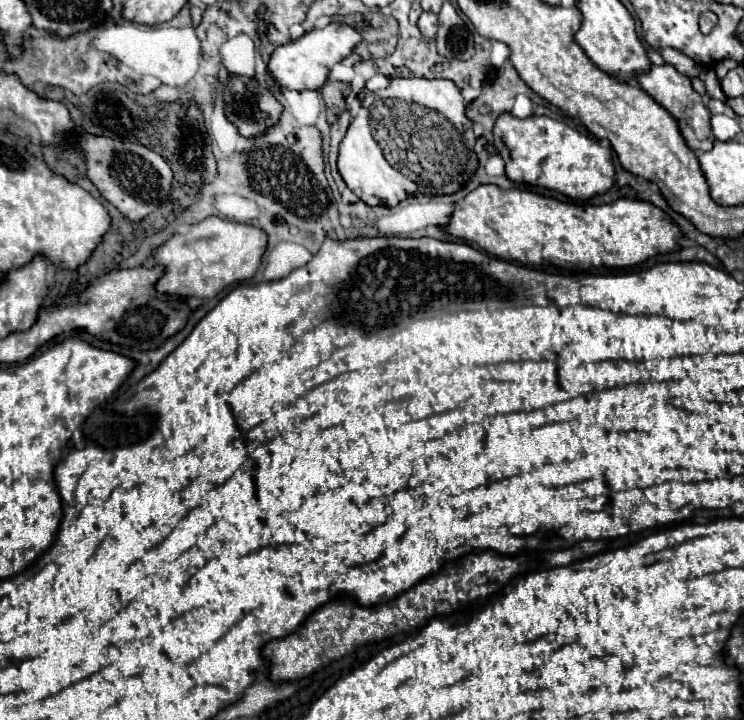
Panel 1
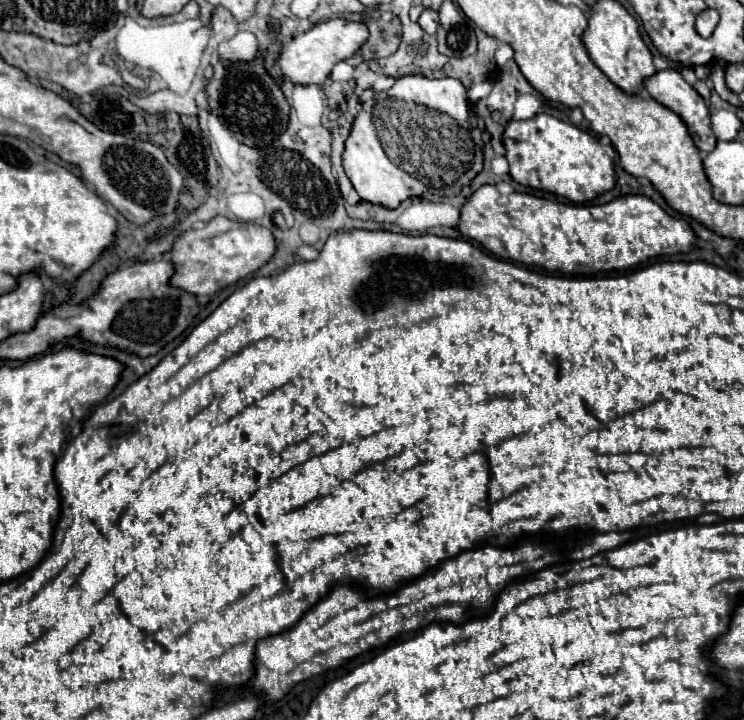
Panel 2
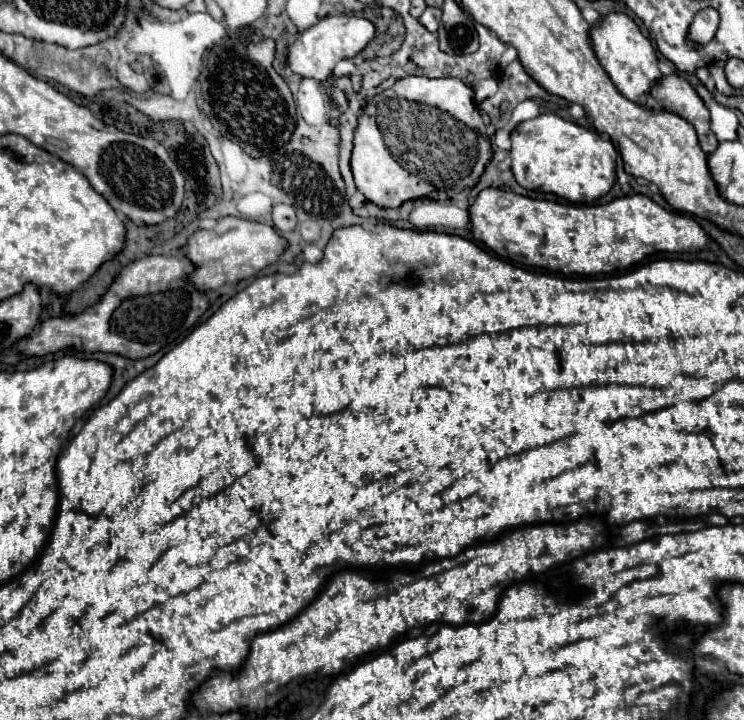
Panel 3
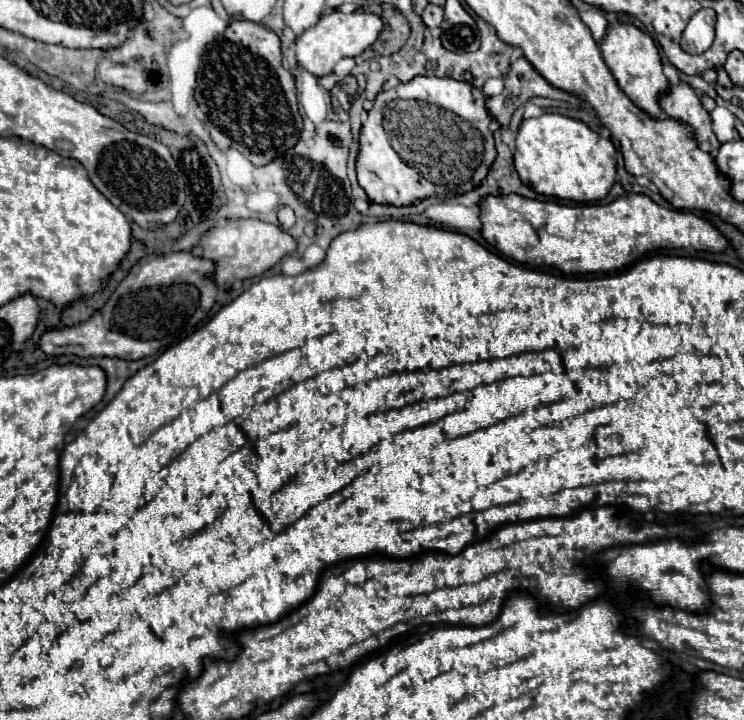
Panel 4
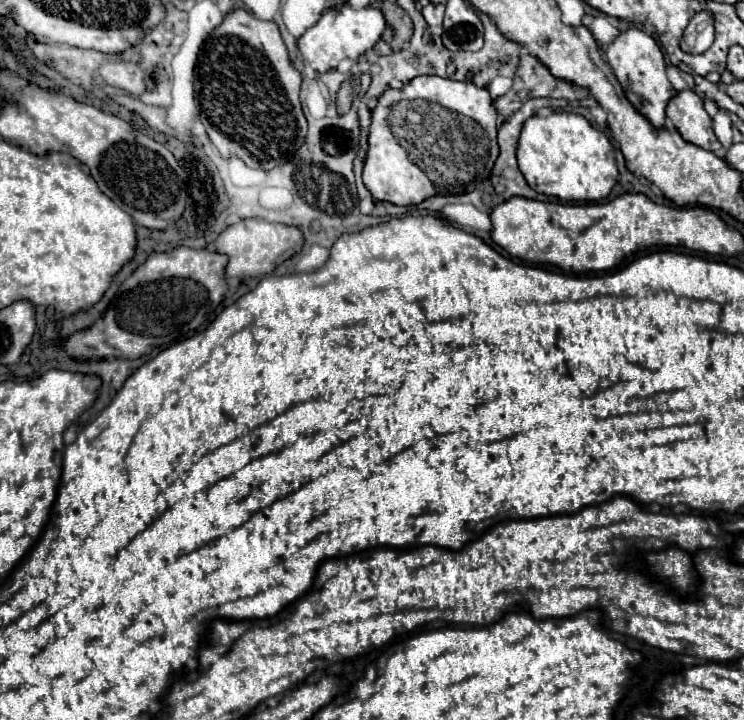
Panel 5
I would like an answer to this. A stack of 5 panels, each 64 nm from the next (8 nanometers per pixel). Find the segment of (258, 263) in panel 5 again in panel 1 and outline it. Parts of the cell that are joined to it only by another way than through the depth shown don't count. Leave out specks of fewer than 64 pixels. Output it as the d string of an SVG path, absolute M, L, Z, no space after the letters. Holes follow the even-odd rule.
M210 216L180 234L174 234L156 252L156 264L166 266L166 274L158 280L156 290L166 294L178 294L182 298L198 296L212 298L232 282L248 280L256 274L262 256L268 248L268 234L256 226L240 224Z

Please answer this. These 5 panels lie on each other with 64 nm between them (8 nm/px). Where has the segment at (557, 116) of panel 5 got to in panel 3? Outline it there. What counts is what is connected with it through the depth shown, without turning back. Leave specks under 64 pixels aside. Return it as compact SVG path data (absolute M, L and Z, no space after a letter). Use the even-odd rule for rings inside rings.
M540 114L538 118L520 122L516 130L512 132L512 172L516 176L516 182L528 190L538 190L538 192L548 192L556 194L560 198L566 198L574 204L586 204L592 200L602 198L604 194L610 192L612 184L616 182L616 158L618 152L610 140L604 140L600 134L578 126L570 120L564 120L556 114Z

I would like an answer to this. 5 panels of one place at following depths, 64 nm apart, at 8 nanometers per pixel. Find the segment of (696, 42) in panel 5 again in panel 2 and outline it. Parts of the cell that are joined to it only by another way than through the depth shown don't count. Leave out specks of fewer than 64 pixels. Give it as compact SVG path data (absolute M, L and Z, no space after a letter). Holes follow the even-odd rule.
M707 9L696 16L696 32L698 32L700 36L708 38L708 36L710 36L710 32L713 32L713 29L712 31L710 29L710 22L712 24L713 21L710 20L715 20L715 15L717 14L715 14L714 9Z

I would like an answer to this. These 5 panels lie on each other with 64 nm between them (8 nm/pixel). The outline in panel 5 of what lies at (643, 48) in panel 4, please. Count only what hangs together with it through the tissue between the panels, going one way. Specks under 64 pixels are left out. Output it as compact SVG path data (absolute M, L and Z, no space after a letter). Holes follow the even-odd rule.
M630 28L630 30L622 32L612 44L608 44L604 48L604 58L612 66L612 72L614 72L616 80L620 82L626 98L632 102L632 106L654 128L664 128L666 106L676 96L676 90L666 76L666 62L664 62L662 50L656 44L656 40L650 34L644 34L638 28Z

